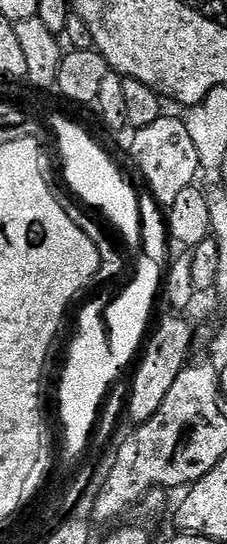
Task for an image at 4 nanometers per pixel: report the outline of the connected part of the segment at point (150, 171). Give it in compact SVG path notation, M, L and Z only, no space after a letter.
M161 117L154 125L146 125L146 129L135 132L132 139L132 159L138 170L144 174L147 190L160 202L161 208L174 205L182 189L193 186L197 182L196 174L202 171L198 161L198 149L194 149L194 140L186 130L183 118L168 119Z

